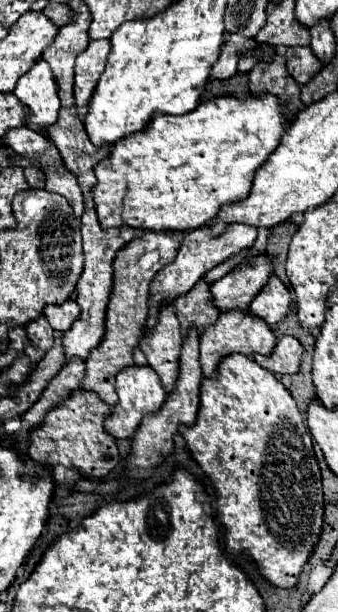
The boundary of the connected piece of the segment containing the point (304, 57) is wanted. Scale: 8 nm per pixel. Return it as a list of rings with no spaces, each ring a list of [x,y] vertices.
[[[285,47],[285,59],[289,75],[299,83],[305,85],[317,69],[321,69],[321,61],[315,57],[311,47]]]

